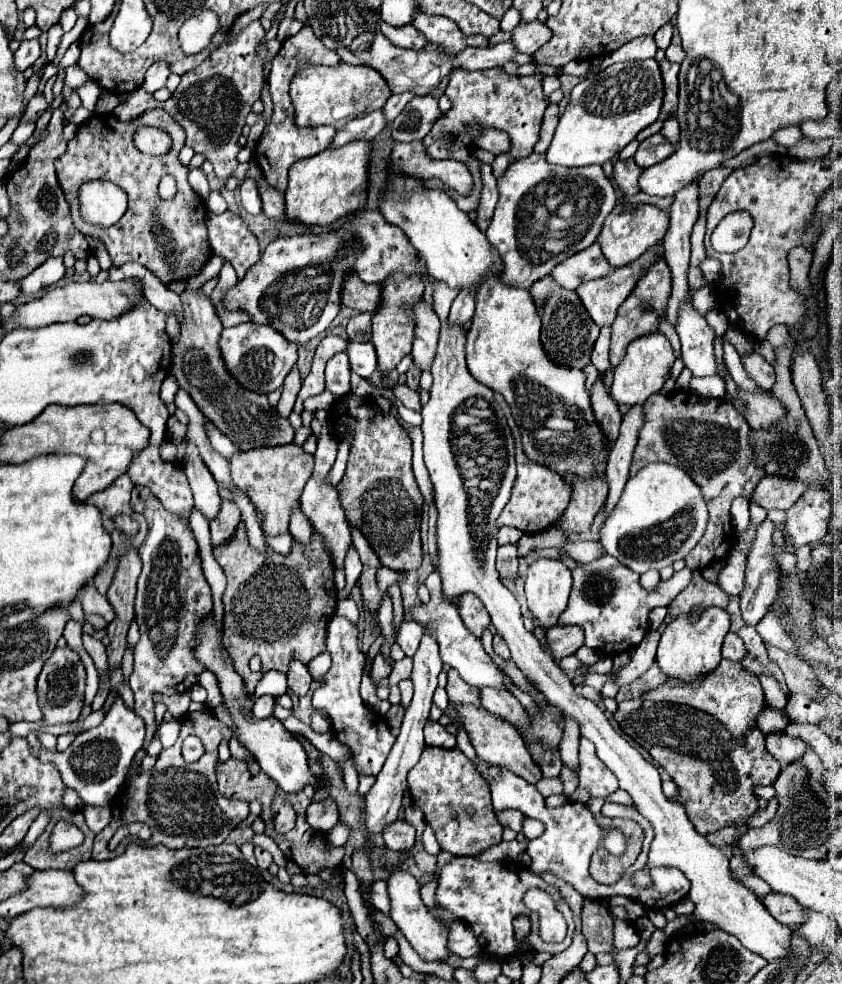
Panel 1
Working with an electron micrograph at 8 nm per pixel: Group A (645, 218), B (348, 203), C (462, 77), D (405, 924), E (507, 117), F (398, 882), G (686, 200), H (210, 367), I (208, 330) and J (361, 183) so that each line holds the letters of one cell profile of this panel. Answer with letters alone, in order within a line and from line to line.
A
B J
C E
D F
G
H I

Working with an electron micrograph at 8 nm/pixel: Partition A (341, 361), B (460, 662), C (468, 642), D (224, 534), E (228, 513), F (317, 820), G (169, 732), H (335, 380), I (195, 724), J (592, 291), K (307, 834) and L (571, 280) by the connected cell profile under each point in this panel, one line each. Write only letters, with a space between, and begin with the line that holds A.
A H
B C
D E
F
G
I
J
K
L

